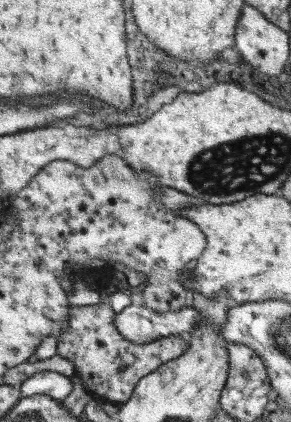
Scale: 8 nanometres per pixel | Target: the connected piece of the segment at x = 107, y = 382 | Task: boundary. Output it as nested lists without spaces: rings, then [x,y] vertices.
[[[102,301],[88,307],[72,306],[64,335],[55,339],[57,354],[75,366],[77,380],[83,381],[97,400],[104,395],[106,400],[121,405],[130,399],[139,379],[158,370],[160,365],[183,355],[188,349],[189,341],[187,335],[170,335],[140,345],[116,333],[114,320],[116,311]]]

